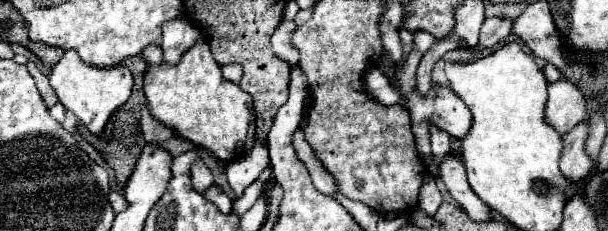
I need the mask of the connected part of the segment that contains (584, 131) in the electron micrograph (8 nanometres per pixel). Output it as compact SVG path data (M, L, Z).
M582 121L570 133L562 137L562 155L560 155L560 171L572 183L578 185L586 179L592 169L592 159L584 151L584 141L588 137L588 123Z

